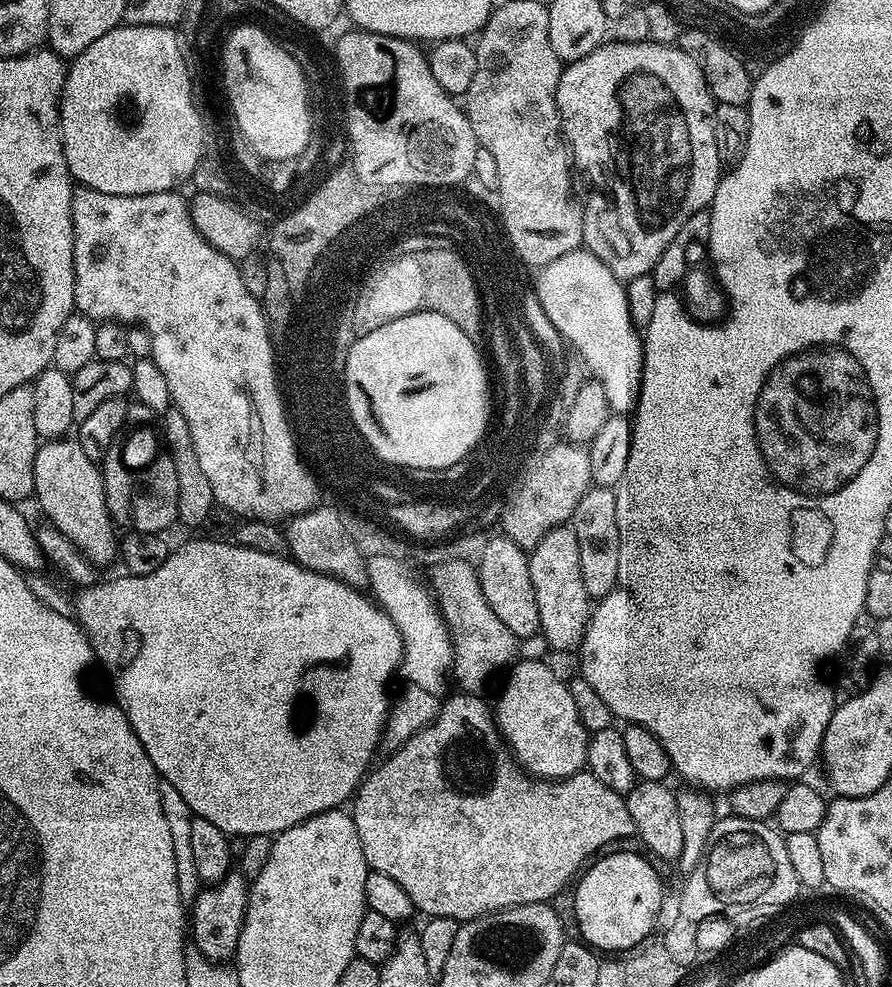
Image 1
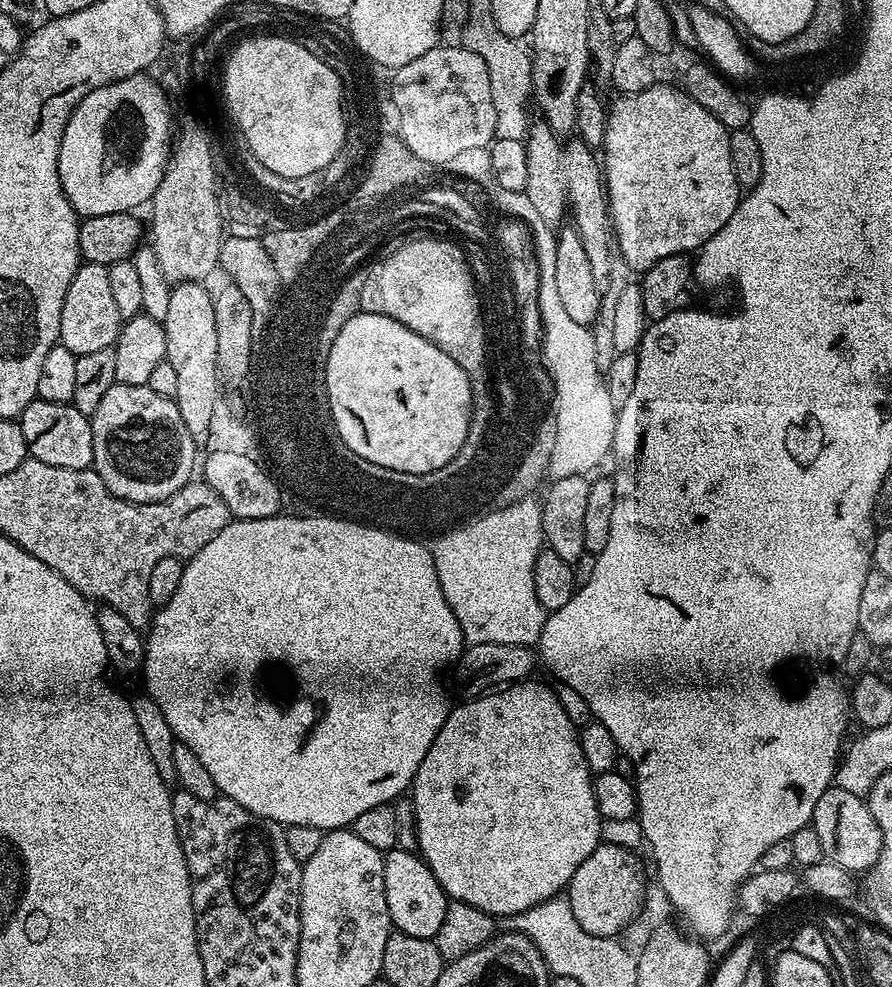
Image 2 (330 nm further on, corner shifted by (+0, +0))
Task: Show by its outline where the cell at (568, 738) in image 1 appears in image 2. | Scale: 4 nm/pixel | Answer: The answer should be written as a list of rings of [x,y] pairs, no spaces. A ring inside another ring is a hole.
[[[536,678],[509,684],[460,703],[464,704],[457,708],[455,705],[449,711],[442,730],[438,730],[438,738],[430,742],[430,750],[426,750],[426,758],[422,758],[422,766],[418,766],[416,779],[410,789],[412,816],[416,819],[416,840],[420,843],[418,852],[430,866],[434,878],[438,878],[438,882],[444,887],[444,893],[453,901],[474,906],[493,918],[517,916],[519,912],[530,910],[535,904],[549,900],[551,896],[561,895],[572,881],[574,870],[578,870],[578,866],[582,866],[582,862],[586,862],[586,858],[590,858],[590,854],[601,844],[602,817],[592,789],[594,773],[588,769],[588,763],[582,754],[577,725],[566,718],[566,710],[562,710],[562,702],[558,702],[555,691],[539,684]]]

